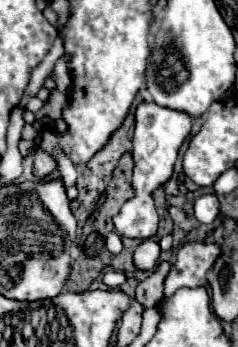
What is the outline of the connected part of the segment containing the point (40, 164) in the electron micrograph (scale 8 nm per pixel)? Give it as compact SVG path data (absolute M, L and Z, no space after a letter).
M37 146L33 154L33 174L43 180L43 178L49 178L55 170L57 170L57 160L49 152Z

